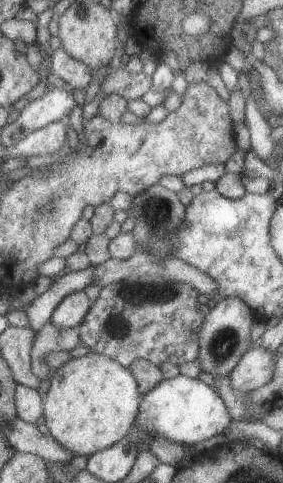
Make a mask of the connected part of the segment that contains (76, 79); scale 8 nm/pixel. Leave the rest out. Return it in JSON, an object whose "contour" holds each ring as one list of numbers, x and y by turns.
{"contour":[[53,49,50,57,53,73,67,82,73,89,86,89,91,83,94,71,67,53,65,49]]}

